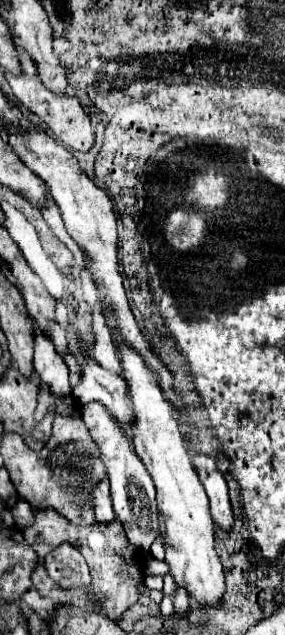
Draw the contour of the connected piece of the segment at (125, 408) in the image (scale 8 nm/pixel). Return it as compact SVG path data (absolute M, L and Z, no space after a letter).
M81 355L79 367L81 367L79 383L73 389L75 401L79 405L99 401L113 413L113 417L121 425L129 425L133 411L129 407L129 399L125 399L125 381L121 379L121 375L105 369L91 355Z

